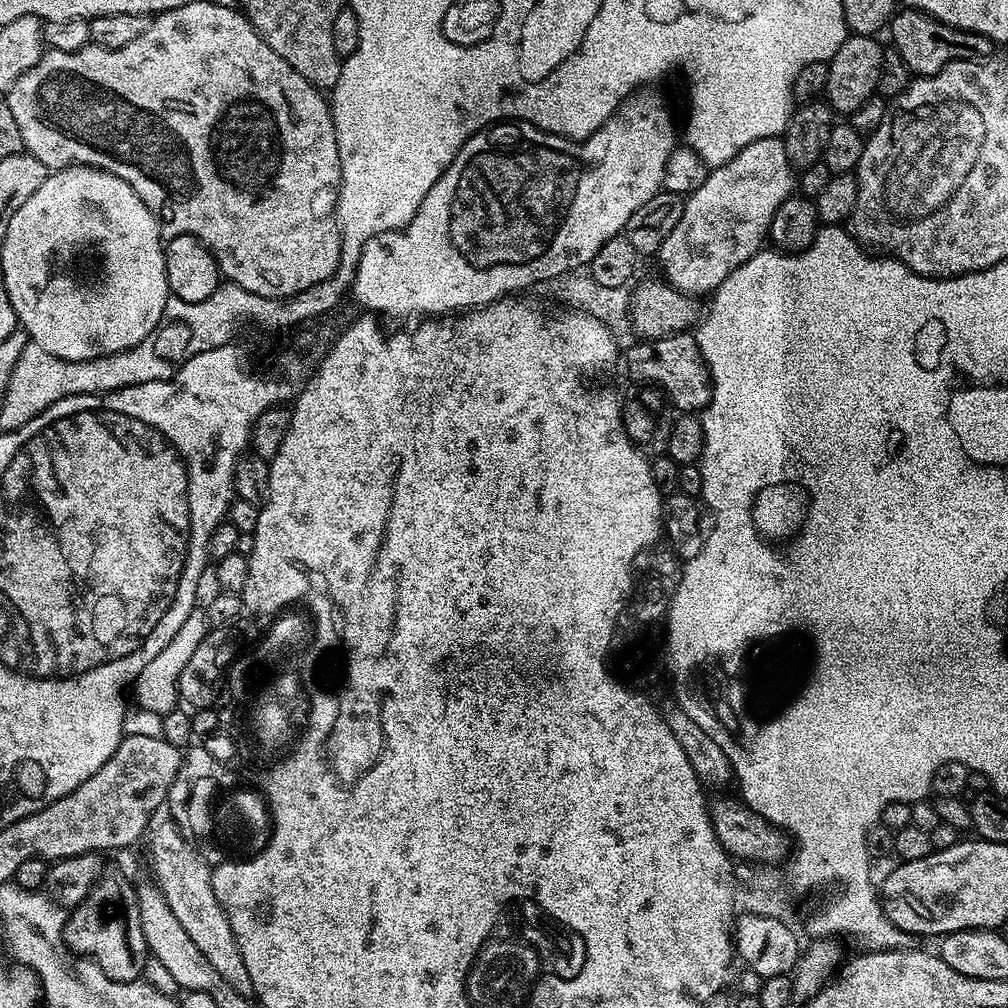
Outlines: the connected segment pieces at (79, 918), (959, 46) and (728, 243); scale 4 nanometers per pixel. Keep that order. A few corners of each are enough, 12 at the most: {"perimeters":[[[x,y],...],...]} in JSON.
{"perimeters":[[[105,871],[71,909],[64,940],[112,980],[150,953],[136,889]],[[916,12],[890,20],[891,47],[917,77],[994,52],[982,34]],[[779,135],[685,199],[658,253],[699,298],[765,247],[797,173]]]}

